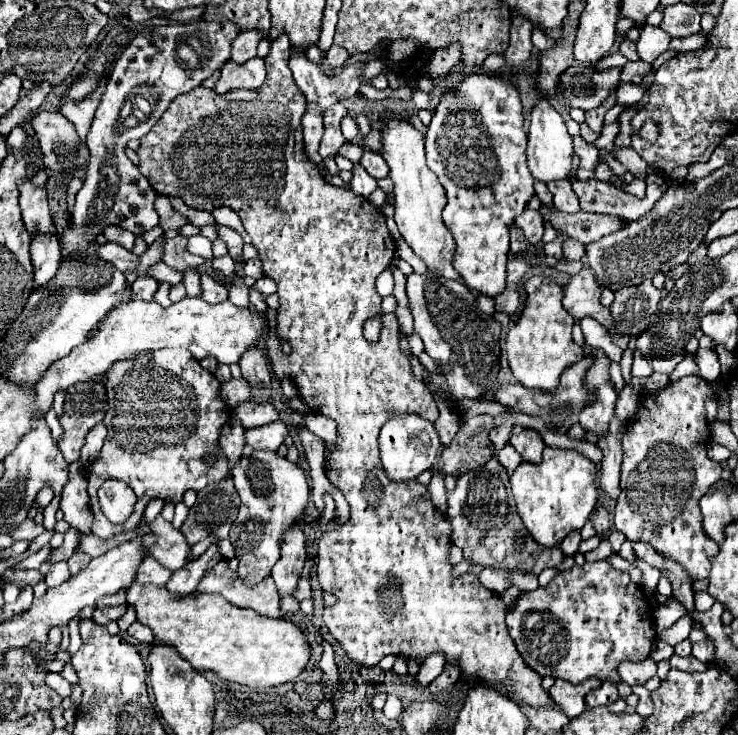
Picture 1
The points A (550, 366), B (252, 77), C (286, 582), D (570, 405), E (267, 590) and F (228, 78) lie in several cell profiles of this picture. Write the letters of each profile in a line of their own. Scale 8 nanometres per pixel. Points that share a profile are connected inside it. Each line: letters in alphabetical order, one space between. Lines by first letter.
A
B F
C
D
E

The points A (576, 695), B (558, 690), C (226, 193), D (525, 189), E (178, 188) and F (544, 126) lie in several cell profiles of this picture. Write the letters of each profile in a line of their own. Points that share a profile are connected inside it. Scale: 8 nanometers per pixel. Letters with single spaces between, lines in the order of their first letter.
A B
C E
D
F

